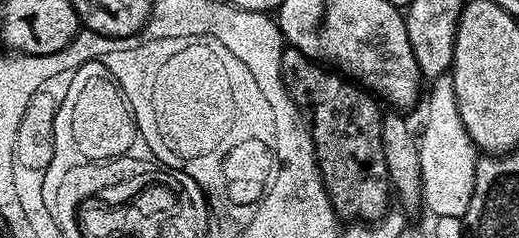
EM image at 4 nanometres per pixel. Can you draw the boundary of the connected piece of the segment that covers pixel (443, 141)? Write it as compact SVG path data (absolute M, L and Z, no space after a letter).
M450 74L442 75L440 79L430 84L431 92L426 92L427 120L423 123L423 135L418 136L419 156L421 157L421 181L423 182L423 207L432 211L435 217L457 217L463 219L469 209L469 201L475 188L475 164L477 148L472 143L465 125L461 121L461 113L457 109L457 97L453 89Z

